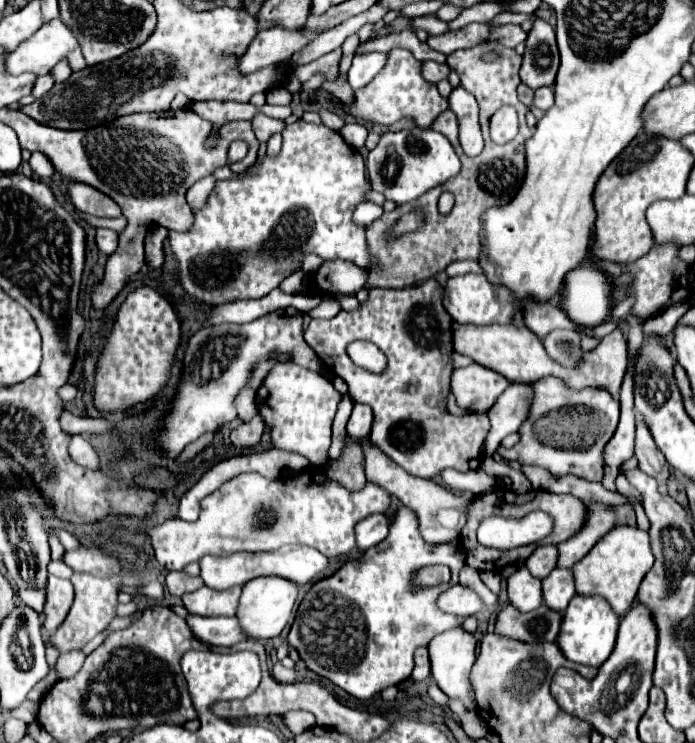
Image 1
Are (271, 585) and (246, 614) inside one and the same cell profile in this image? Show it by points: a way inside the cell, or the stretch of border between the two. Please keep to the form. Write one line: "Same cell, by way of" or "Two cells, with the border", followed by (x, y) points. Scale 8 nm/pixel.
Same cell, by way of (264, 603)

